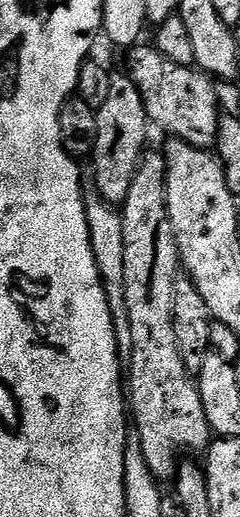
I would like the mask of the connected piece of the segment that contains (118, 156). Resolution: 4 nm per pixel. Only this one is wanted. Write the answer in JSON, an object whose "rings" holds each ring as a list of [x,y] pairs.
{"rings":[[[112,73],[109,80],[109,97],[105,100],[105,104],[101,104],[101,108],[95,111],[95,115],[97,116],[97,144],[93,155],[93,169],[97,192],[108,205],[119,208],[129,196],[129,188],[133,188],[135,174],[145,153],[143,145],[147,142],[147,130],[149,131],[145,104],[130,74]]]}

